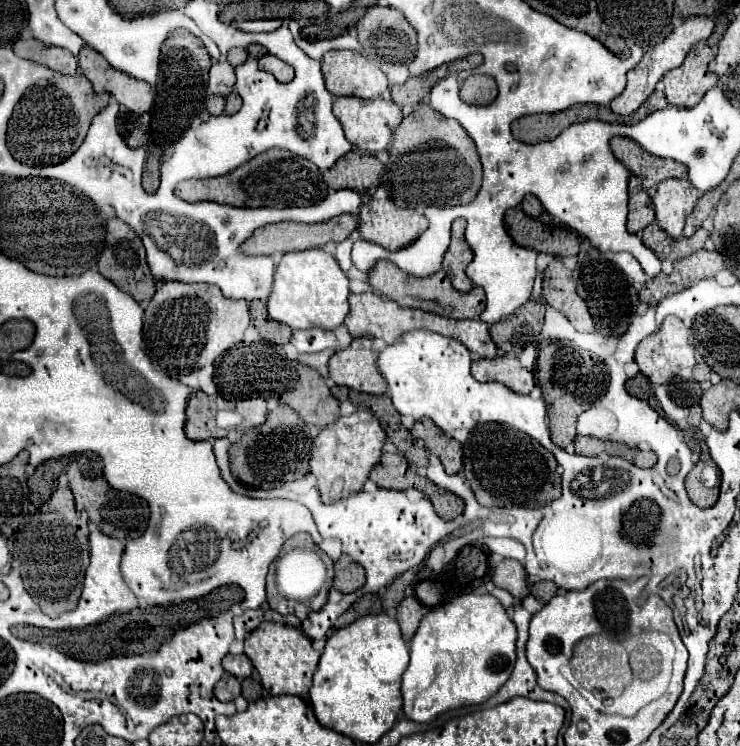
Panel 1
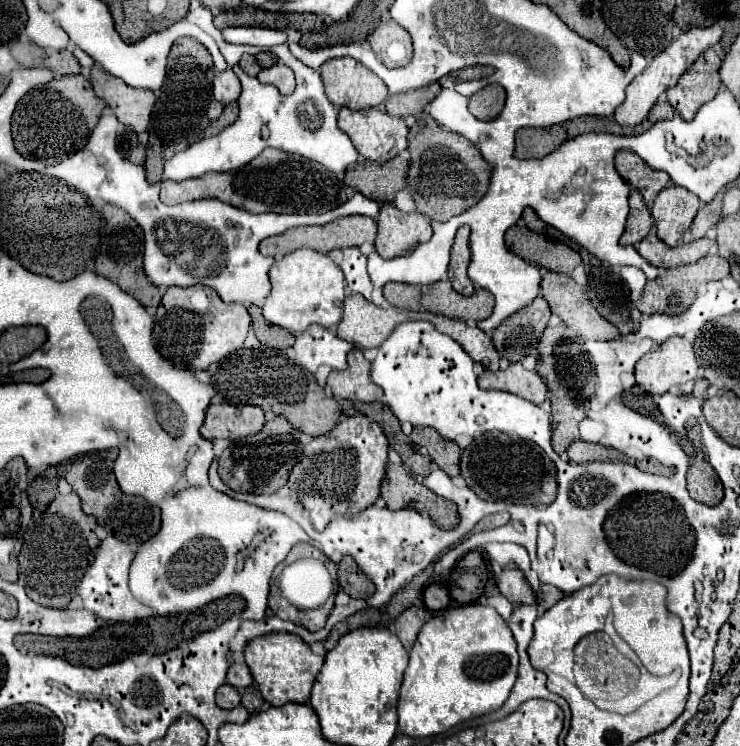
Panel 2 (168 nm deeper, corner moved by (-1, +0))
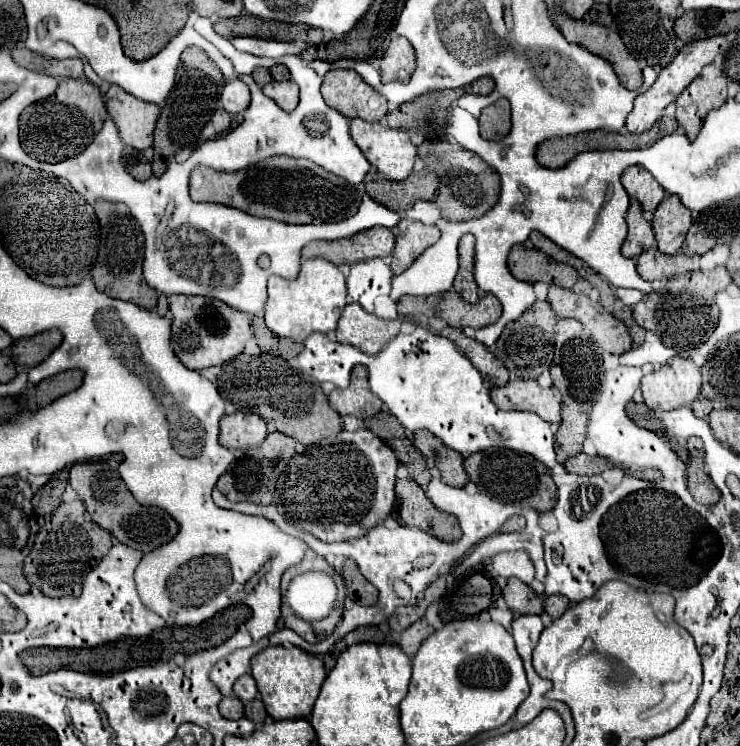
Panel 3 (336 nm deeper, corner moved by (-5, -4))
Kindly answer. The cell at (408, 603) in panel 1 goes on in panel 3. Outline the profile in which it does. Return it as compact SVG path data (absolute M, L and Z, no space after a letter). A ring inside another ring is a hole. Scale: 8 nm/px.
M423 618L417 620L415 624L411 624L411 626L401 634L401 642L399 642L401 650L403 650L407 656L415 656L415 652L417 652L419 646L421 646L421 642L423 642L431 632L433 632L433 628L431 628Z

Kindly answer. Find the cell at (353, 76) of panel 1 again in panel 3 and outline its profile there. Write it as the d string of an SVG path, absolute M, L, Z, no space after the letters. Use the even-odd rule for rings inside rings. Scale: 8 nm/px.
M329 70L321 94L331 108L347 118L375 122L387 114L387 98L373 90L355 70Z

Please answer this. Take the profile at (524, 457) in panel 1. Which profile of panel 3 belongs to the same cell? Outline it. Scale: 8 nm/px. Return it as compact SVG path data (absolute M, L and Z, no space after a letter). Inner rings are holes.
M515 450L475 452L465 458L465 472L483 494L497 498L505 504L533 508L537 512L549 512L557 502L557 486L549 474L549 468L529 454L519 454Z

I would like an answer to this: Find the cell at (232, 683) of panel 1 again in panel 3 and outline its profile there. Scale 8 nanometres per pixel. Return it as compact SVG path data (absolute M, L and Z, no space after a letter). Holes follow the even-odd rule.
M225 696L225 698L219 702L219 712L221 712L225 718L239 720L239 718L243 716L243 702L241 702L237 696Z

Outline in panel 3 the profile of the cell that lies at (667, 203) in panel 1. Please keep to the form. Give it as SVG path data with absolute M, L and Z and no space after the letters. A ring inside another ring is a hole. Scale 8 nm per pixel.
M665 196L659 208L653 212L653 232L659 250L665 254L677 254L691 224L691 210L685 208L677 196Z

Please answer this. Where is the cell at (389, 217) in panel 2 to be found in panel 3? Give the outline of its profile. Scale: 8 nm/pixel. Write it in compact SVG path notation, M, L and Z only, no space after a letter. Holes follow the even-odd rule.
M409 218L399 220L397 230L399 230L399 234L395 238L391 270L395 274L401 274L417 260L417 256L423 250L427 250L431 244L435 244L439 240L439 230L437 230L437 226L427 226L423 222L415 222Z

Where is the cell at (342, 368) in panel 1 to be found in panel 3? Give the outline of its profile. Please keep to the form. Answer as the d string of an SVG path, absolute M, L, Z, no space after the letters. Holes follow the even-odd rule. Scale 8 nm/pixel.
M361 364L351 370L351 384L347 388L335 388L329 394L329 402L339 414L353 414L363 420L375 416L383 406L383 402L369 390L367 370Z

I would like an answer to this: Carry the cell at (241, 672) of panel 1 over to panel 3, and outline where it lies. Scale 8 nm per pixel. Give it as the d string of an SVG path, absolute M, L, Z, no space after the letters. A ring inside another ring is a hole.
M243 674L235 684L233 684L233 692L239 700L247 702L247 700L253 700L255 694L257 694L257 686L255 686L255 680L251 674Z

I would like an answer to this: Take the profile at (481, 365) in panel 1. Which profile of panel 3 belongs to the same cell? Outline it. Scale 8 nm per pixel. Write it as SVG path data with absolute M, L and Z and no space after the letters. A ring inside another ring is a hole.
M509 380L505 386L495 386L491 388L491 400L501 408L501 410L529 410L539 414L547 422L559 422L561 420L561 400L555 394L553 388L541 388L537 380Z

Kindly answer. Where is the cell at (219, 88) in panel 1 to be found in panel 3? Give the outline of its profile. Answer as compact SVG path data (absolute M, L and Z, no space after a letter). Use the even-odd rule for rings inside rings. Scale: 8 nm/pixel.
M239 78L227 82L225 88L223 88L223 94L221 94L221 102L223 102L223 108L229 114L243 112L249 106L249 88L247 88L247 84L241 82Z

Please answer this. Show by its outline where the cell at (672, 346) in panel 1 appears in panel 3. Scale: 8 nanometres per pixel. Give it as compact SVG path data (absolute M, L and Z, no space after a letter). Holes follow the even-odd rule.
M675 356L669 364L647 374L641 382L643 400L651 410L673 410L699 396L701 372L693 360Z

